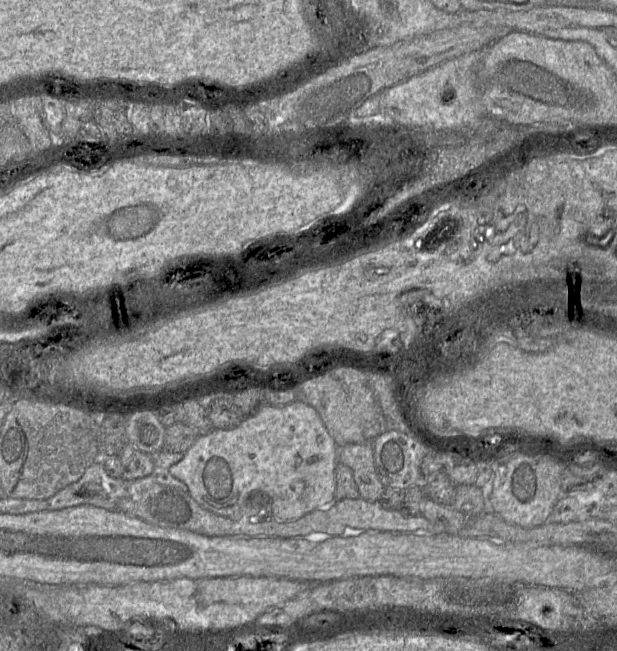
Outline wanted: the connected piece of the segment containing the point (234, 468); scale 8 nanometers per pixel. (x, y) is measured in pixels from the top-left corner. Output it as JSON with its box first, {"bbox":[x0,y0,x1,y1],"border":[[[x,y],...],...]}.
{"bbox":[169,401,338,522],"border":[[[294,401],[285,406],[265,405],[254,414],[244,418],[232,429],[213,429],[207,434],[197,437],[193,445],[184,453],[183,458],[172,465],[169,472],[172,476],[185,483],[189,495],[204,509],[229,519],[239,519],[243,514],[243,505],[250,495],[266,495],[269,506],[264,508],[264,516],[272,516],[277,522],[292,522],[319,507],[330,506],[334,502],[336,491],[335,468],[338,463],[338,447],[326,429],[318,412],[303,401]]]}

